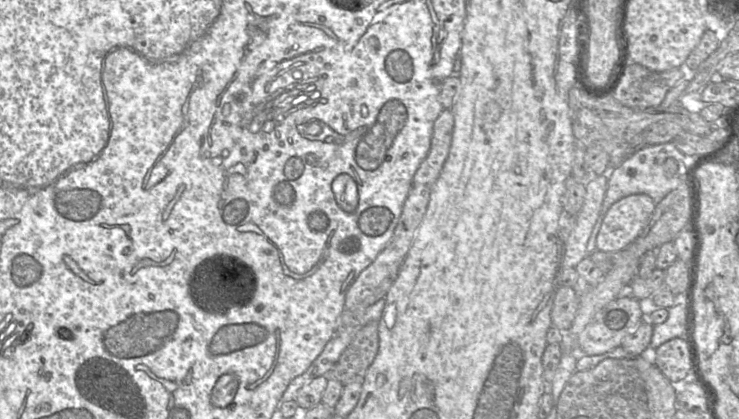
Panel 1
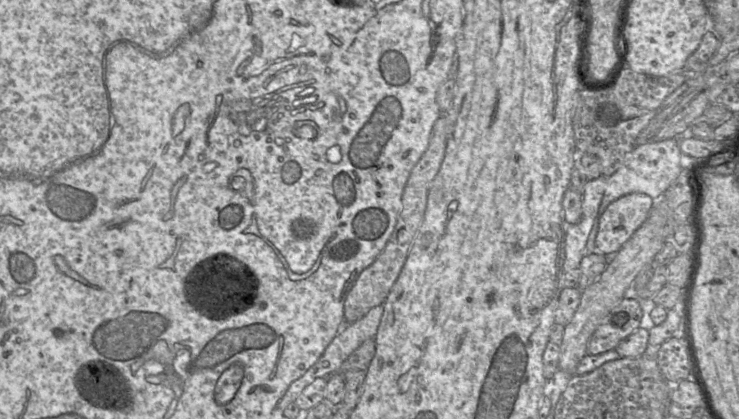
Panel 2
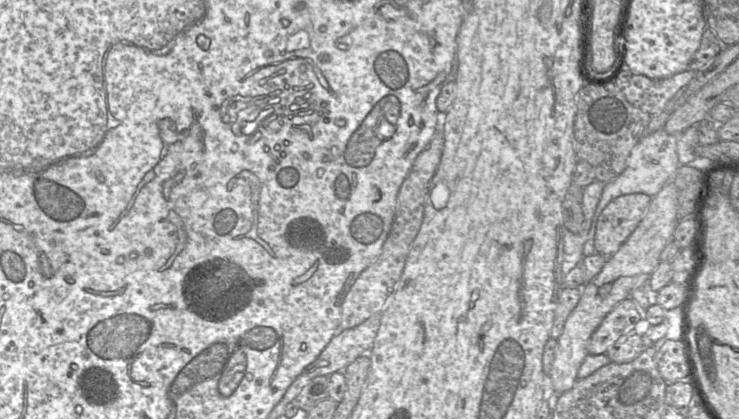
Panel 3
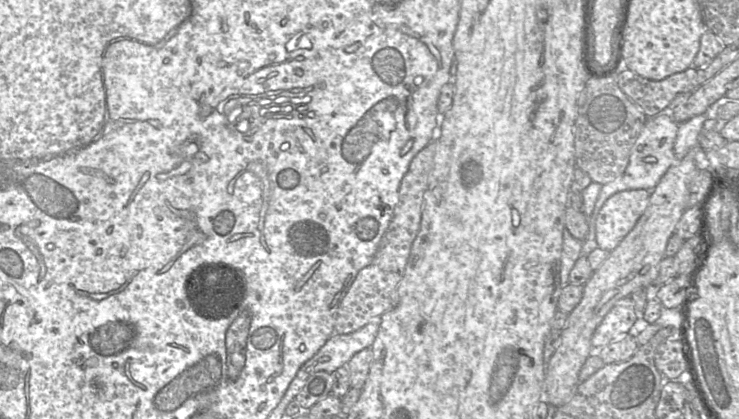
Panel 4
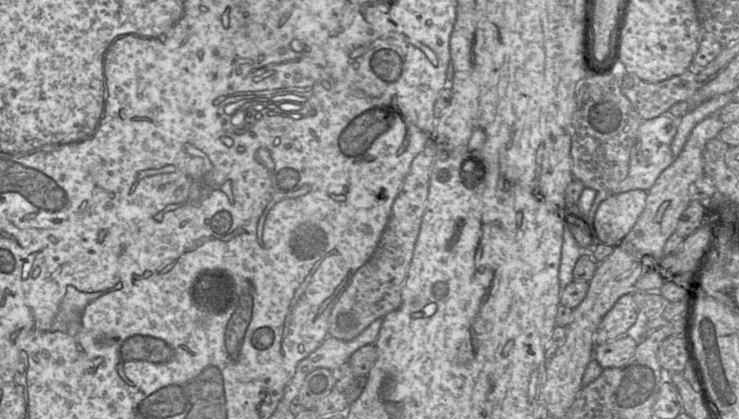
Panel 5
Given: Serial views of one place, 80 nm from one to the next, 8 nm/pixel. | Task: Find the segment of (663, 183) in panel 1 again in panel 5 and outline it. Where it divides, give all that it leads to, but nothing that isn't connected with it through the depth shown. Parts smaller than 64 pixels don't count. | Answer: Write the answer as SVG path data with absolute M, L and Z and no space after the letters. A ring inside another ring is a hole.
M669 111L655 118L642 121L631 150L629 172L627 177L615 188L597 191L591 209L586 216L586 222L589 225L592 237L592 247L595 247L601 243L594 229L595 214L601 202L613 194L626 192L629 190L650 190L659 175L675 160L671 151L671 144L677 133L678 125L679 118L673 116Z

